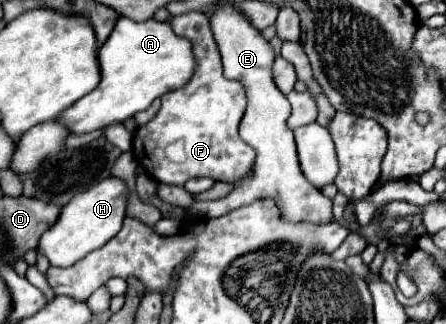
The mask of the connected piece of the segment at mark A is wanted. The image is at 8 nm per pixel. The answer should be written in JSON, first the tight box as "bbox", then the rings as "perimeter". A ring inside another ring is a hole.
{"bbox":[57,17,195,135],"perimeter":[[[125,17],[117,19],[107,43],[99,47],[97,63],[101,67],[101,83],[57,117],[71,135],[85,135],[133,117],[147,109],[153,99],[185,85],[195,69],[191,43],[177,37],[169,23],[155,19],[137,23]]]}

